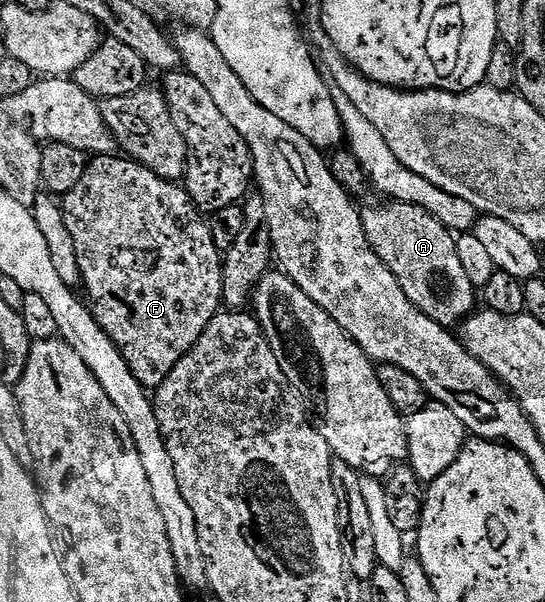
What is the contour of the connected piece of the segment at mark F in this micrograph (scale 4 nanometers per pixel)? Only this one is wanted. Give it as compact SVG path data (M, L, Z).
M122 154L95 155L87 163L84 178L80 178L80 182L76 182L76 186L72 186L69 194L61 197L60 203L64 222L68 226L68 234L72 236L76 260L79 262L80 284L82 288L86 287L86 292L90 295L89 303L92 305L94 321L108 334L108 338L118 348L124 362L128 362L132 374L141 382L142 387L147 390L157 390L168 379L171 370L185 358L188 352L192 351L195 342L202 337L204 330L212 322L212 318L218 315L223 307L222 262L224 256L219 252L216 242L212 242L207 217L195 206L185 187L160 178L152 170L148 170L144 165L138 164Z

